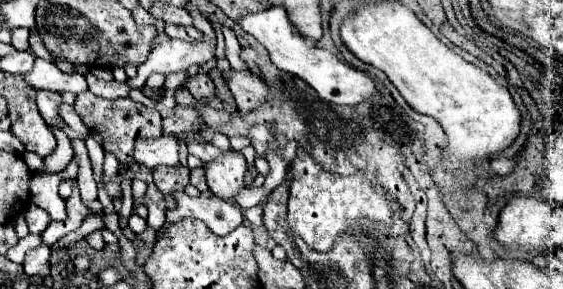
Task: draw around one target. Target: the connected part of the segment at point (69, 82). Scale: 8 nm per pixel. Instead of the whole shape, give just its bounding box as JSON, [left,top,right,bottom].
[23,58,87,94]

